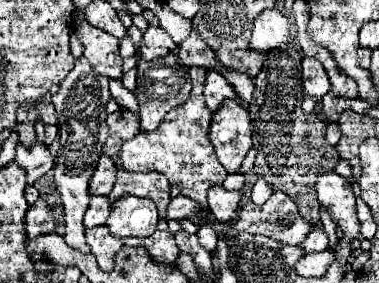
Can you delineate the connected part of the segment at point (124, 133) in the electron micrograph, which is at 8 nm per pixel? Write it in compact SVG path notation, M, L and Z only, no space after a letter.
M117 110L107 116L107 128L109 136L103 144L103 154L115 160L115 156L119 154L119 146L139 132L139 118L137 114L131 114L127 110Z

